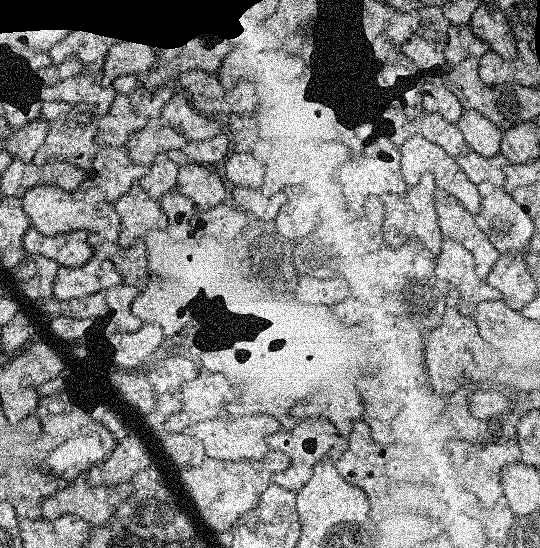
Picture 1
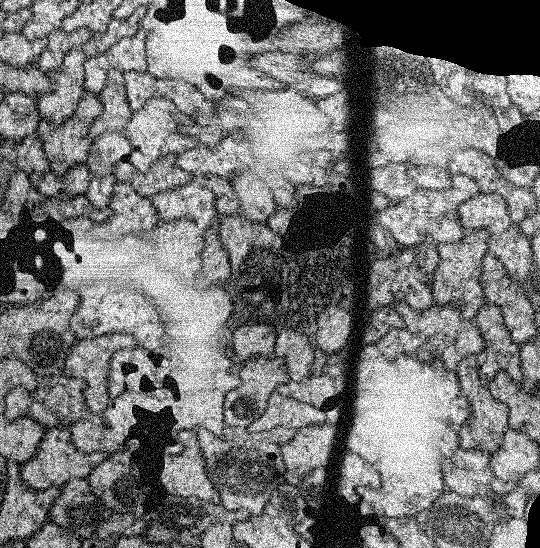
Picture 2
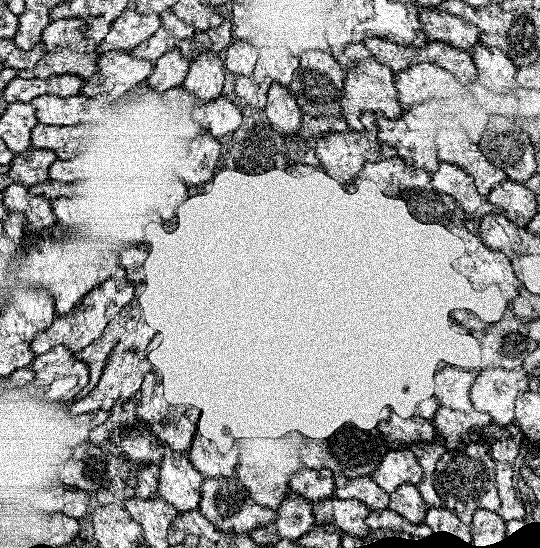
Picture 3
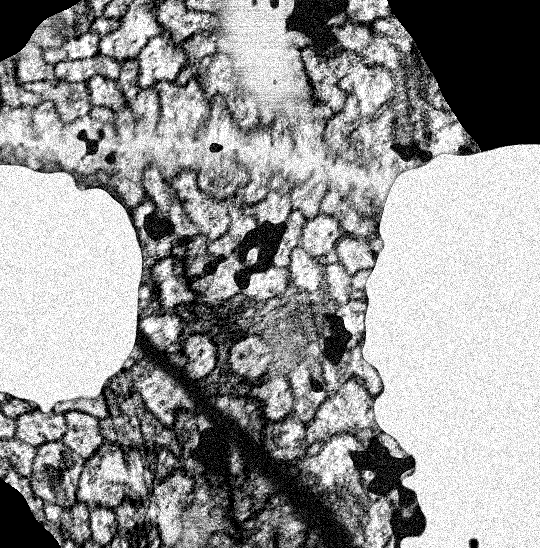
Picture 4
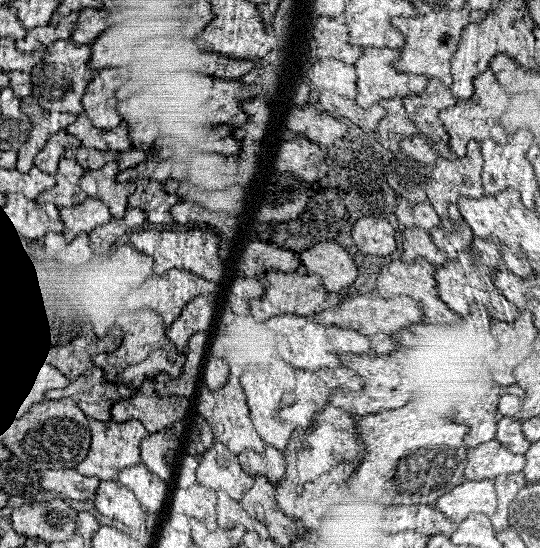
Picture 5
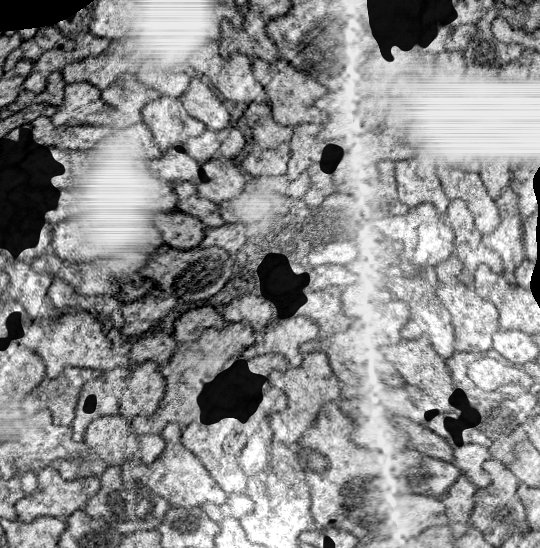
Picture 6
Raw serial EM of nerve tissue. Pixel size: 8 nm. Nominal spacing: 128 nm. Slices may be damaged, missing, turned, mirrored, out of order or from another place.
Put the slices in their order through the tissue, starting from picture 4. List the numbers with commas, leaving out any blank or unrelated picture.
4, 3, 1, 5, 6, 2

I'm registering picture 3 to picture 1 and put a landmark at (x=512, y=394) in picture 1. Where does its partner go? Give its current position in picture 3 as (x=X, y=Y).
(x=528, y=310)

